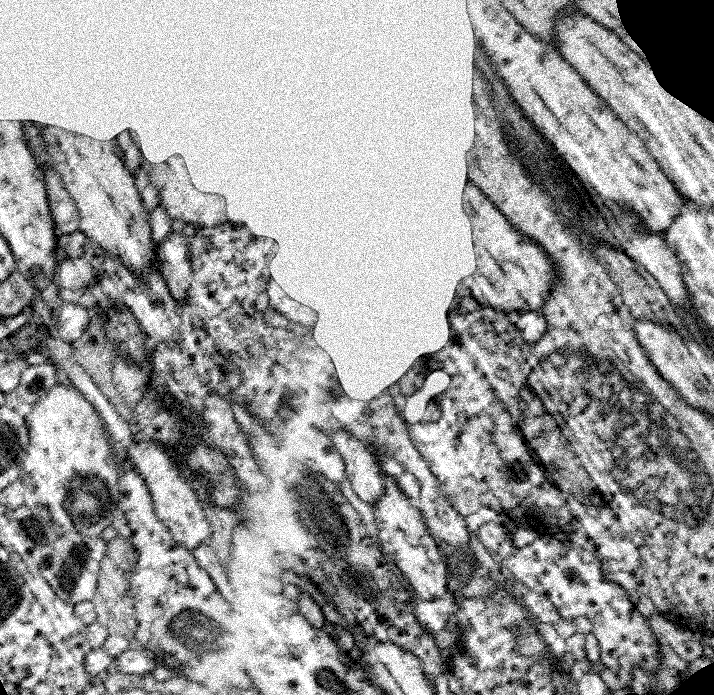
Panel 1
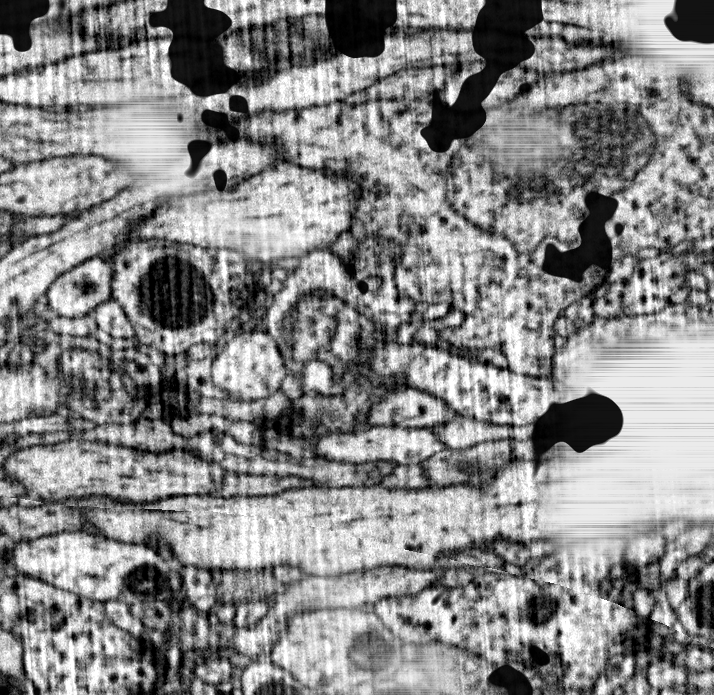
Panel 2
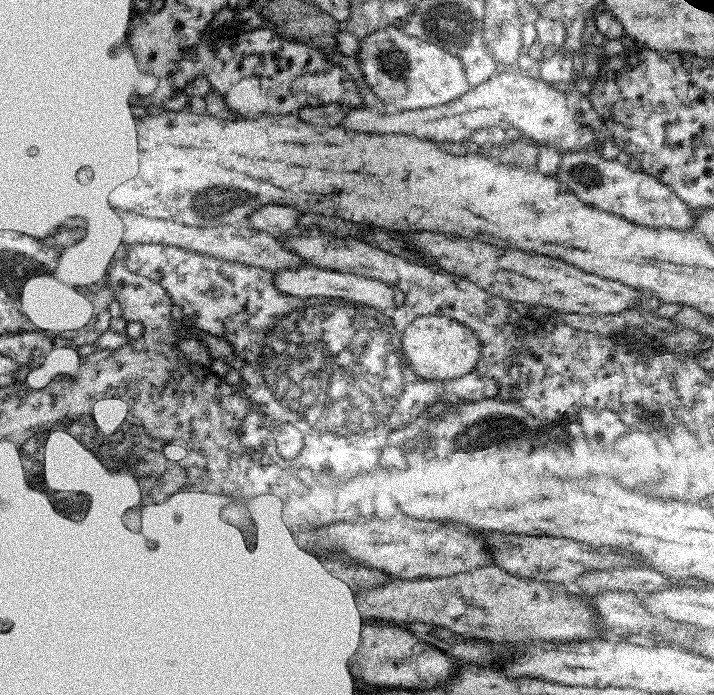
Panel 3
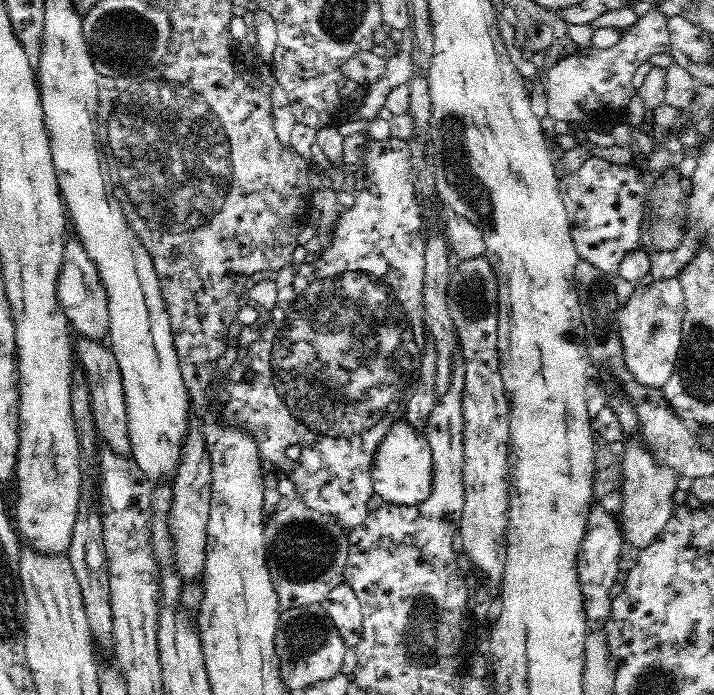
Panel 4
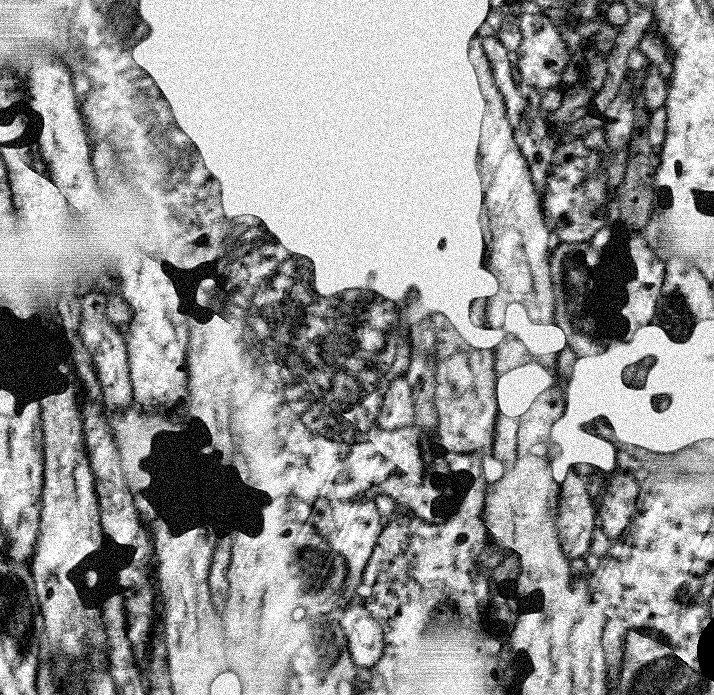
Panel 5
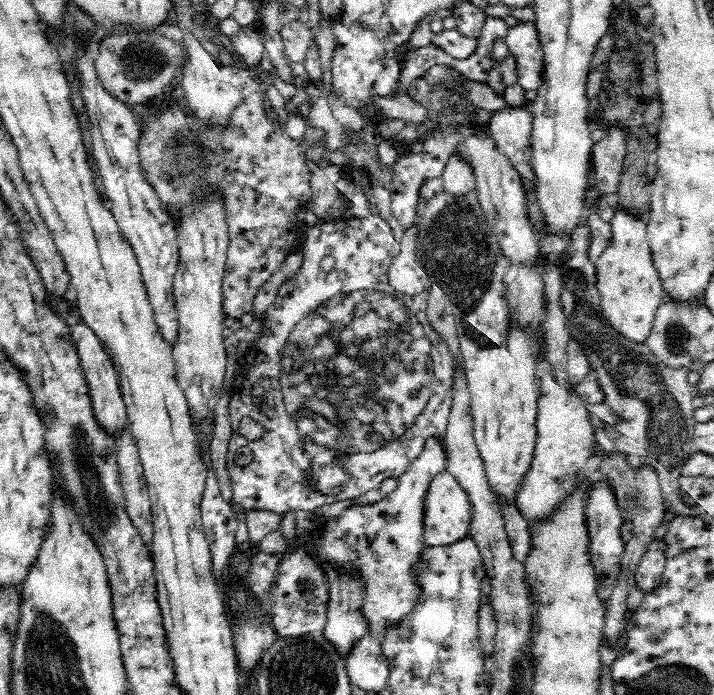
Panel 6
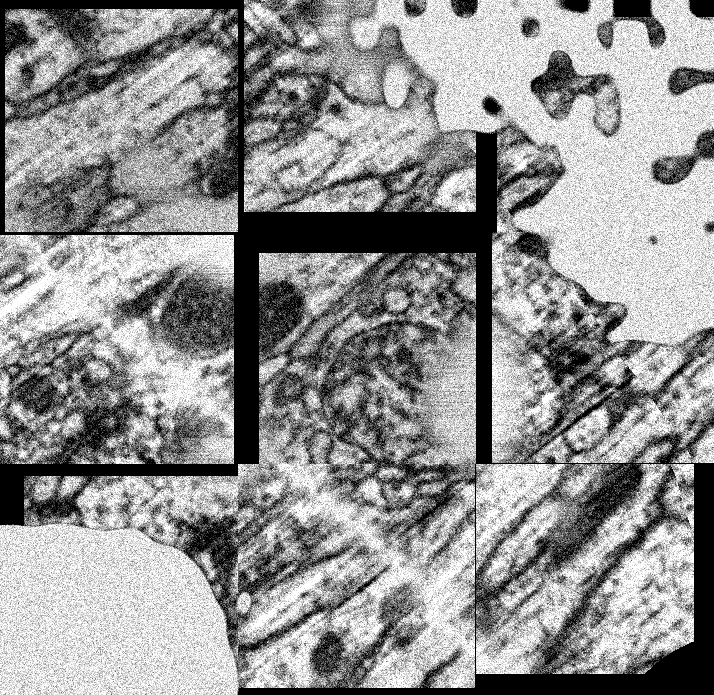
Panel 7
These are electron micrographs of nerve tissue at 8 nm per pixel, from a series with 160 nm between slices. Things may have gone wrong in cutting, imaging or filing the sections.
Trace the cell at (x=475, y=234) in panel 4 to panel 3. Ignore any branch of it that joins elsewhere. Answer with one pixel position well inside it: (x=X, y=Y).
(x=274, y=218)

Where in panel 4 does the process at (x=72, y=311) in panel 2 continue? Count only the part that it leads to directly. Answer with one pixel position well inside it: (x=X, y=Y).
(x=311, y=648)

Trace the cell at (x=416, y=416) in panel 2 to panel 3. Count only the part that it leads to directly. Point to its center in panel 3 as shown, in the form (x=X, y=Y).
(x=304, y=281)

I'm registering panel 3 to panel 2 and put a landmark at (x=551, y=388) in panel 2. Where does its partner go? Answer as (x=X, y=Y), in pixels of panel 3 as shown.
(x=135, y=268)

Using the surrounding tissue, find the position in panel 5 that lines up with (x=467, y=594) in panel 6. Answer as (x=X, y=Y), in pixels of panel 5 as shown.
(x=466, y=583)

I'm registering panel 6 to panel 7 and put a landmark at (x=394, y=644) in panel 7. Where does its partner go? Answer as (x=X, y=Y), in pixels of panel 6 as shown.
(x=120, y=245)

